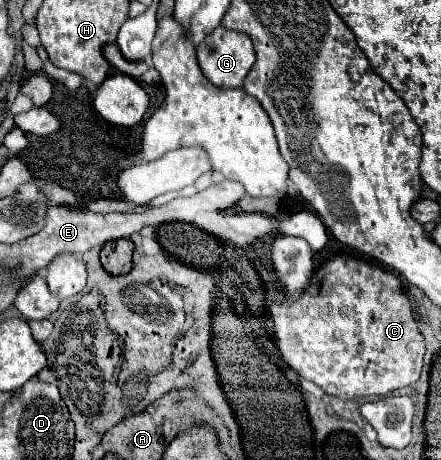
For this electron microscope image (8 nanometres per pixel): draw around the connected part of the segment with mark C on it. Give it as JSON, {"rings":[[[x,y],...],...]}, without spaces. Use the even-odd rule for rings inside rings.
{"rings":[[[336,255],[312,273],[306,291],[294,303],[270,303],[268,315],[274,321],[276,347],[282,359],[304,379],[314,381],[324,393],[344,401],[384,397],[394,389],[418,381],[424,357],[424,335],[414,319],[412,303],[404,291],[402,279],[382,267],[352,257]]]}

